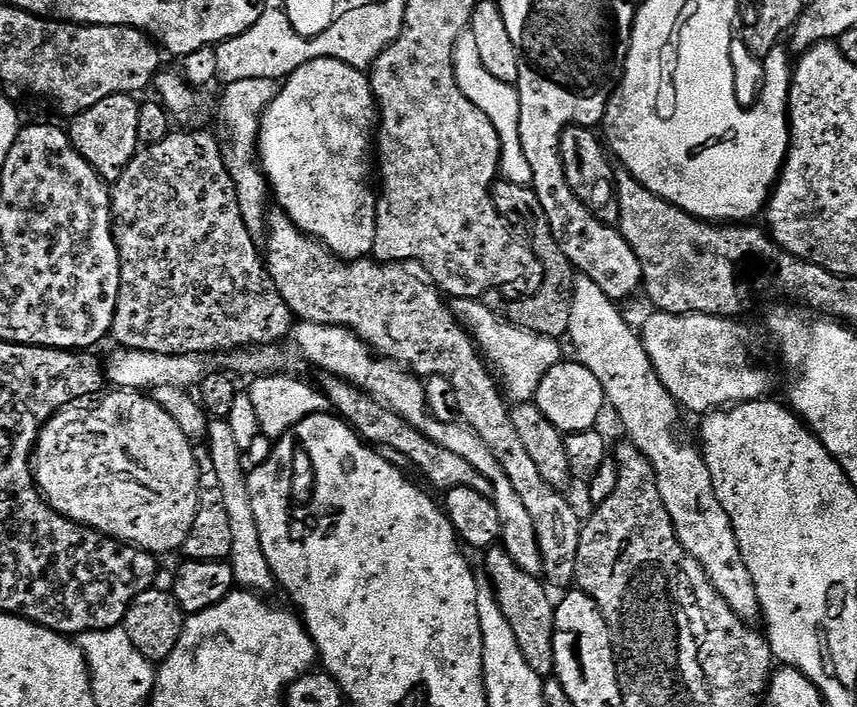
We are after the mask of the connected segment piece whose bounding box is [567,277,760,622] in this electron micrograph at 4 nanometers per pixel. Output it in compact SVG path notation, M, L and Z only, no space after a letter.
M581 277L570 292L570 326L567 339L572 340L575 359L585 364L602 386L604 399L616 411L622 427L628 431L632 444L648 459L656 485L659 503L667 510L676 532L677 542L687 555L700 563L709 583L742 621L752 622L760 616L760 603L750 574L741 562L732 523L712 489L710 470L703 455L676 437L672 427L682 416L676 399L662 386L654 366L644 349L644 341L624 321L617 305L602 294L594 282Z

